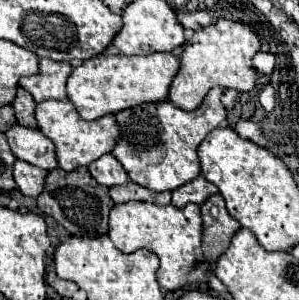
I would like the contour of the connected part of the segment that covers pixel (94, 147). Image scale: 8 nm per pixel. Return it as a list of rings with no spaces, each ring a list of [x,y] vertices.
[[[41,101],[35,107],[35,119],[37,119],[37,129],[49,137],[55,143],[55,153],[57,153],[57,163],[65,171],[73,171],[81,165],[89,165],[103,153],[109,153],[117,141],[117,123],[113,115],[99,117],[97,121],[85,121],[79,117],[79,113],[73,109],[69,101]]]

